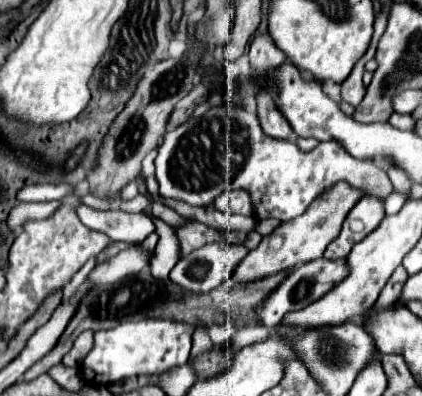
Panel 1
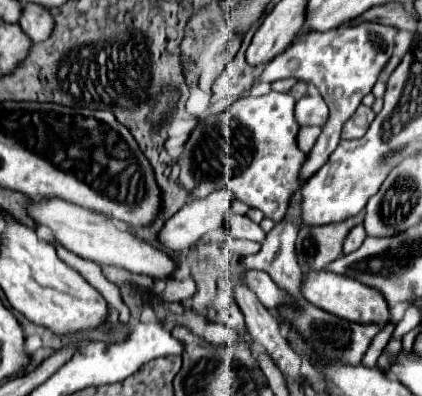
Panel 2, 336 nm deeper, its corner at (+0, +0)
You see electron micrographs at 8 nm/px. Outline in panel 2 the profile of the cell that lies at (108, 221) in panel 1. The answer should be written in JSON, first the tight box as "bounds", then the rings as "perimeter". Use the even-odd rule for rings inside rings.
{"bounds":[226,214,264,242],"perimeter":[[[228,214],[226,220],[228,220],[228,226],[230,226],[230,234],[234,238],[246,238],[246,240],[254,240],[254,242],[264,240],[264,230],[256,222],[252,222],[248,216]]]}

